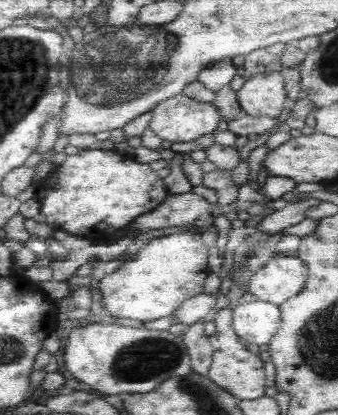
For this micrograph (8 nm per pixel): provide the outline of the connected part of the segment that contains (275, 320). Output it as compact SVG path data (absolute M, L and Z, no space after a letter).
M259 300L252 303L242 301L234 309L234 332L245 342L267 345L281 325L280 308L277 305Z

